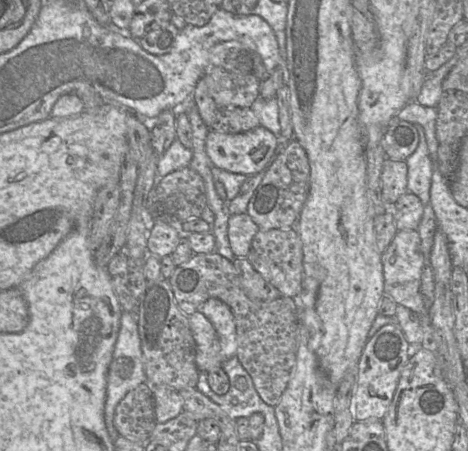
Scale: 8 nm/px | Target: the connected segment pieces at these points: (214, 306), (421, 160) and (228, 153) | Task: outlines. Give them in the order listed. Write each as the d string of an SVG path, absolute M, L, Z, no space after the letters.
M210 298L199 306L198 310L212 323L217 332L223 361L236 355L236 325L230 307L217 298Z
M414 124L419 143L416 150L405 160L407 164L407 191L419 197L423 205L429 203L432 183L432 162L421 126Z
M262 126L244 133L209 130L206 137L206 151L215 167L247 176L253 176L266 168L276 155L277 145L278 137Z

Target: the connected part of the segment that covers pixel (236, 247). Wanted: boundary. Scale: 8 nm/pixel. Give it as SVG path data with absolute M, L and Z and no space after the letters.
M247 213L230 215L228 236L235 257L247 258L252 240L258 231L257 224Z

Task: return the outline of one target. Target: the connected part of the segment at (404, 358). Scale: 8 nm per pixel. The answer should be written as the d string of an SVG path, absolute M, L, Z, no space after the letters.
M399 325L382 326L370 337L357 363L357 381L353 394L353 416L357 421L383 419L393 399L401 372L409 360L409 343Z

